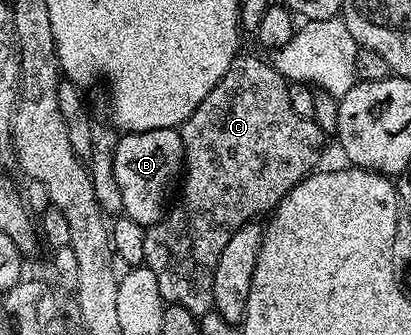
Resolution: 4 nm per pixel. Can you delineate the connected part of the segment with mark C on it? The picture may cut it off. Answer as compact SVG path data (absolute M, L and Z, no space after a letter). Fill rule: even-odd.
M241 53L232 61L226 76L194 108L194 112L179 127L184 145L182 183L184 191L180 203L165 213L160 221L144 231L146 252L143 265L154 272L158 280L158 292L162 292L165 303L186 308L186 312L197 316L214 309L214 268L218 268L218 256L226 248L230 236L248 222L259 219L276 209L280 201L321 165L320 149L326 135L314 118L303 118L294 112L288 95L289 83L271 61Z

